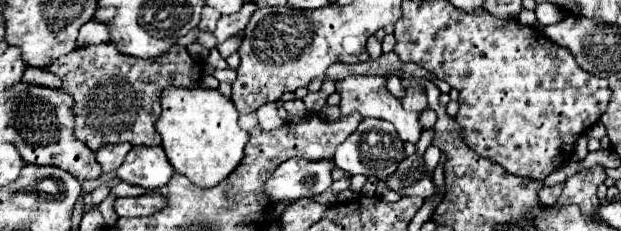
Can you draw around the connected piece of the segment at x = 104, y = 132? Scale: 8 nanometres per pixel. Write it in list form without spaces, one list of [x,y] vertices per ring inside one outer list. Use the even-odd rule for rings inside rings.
[[[101,43],[101,45],[89,45],[79,47],[59,59],[55,59],[49,65],[49,71],[57,77],[61,77],[63,85],[61,91],[71,95],[75,105],[75,137],[83,141],[91,151],[99,151],[107,143],[131,143],[131,145],[161,145],[161,137],[155,131],[155,121],[161,113],[161,91],[169,85],[173,87],[193,87],[201,81],[201,65],[197,59],[189,55],[189,51],[181,45],[175,45],[167,55],[159,59],[139,59],[121,55],[115,45]]]

